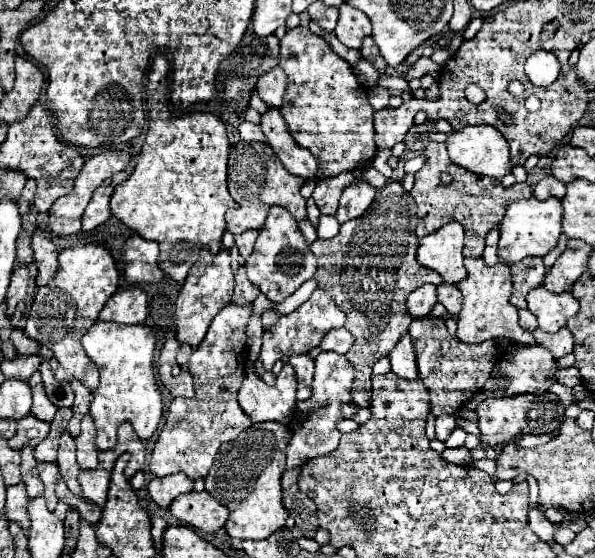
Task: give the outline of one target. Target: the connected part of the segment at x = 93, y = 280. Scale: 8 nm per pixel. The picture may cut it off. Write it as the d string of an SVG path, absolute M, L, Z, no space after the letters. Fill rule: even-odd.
M85 243L79 247L67 247L59 253L59 269L49 285L39 287L33 307L29 311L25 333L35 339L39 345L49 347L59 361L59 369L55 377L61 379L79 379L89 389L95 391L99 385L99 371L91 359L87 359L81 337L87 327L91 327L109 295L113 295L119 287L119 269L111 251L105 243Z

